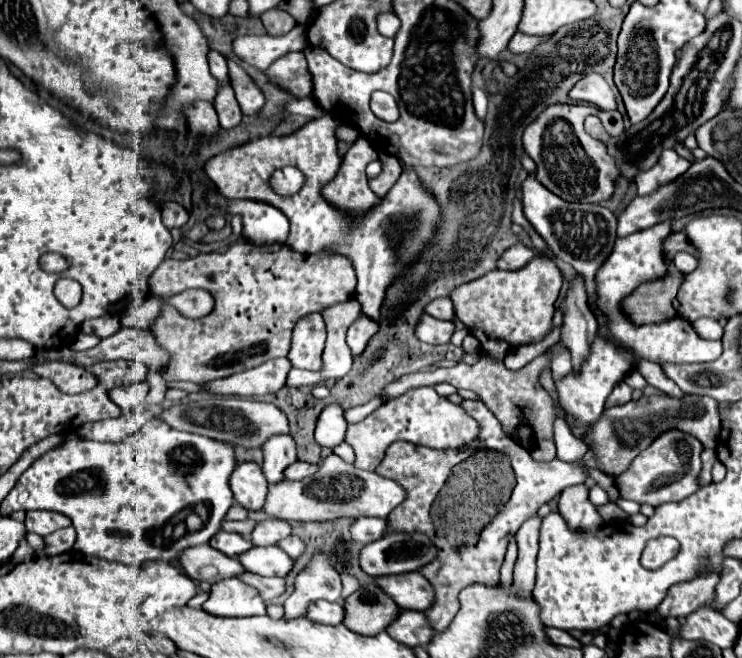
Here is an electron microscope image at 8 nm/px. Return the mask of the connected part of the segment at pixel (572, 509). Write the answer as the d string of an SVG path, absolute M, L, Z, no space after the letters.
M583 484L565 488L561 492L557 510L567 520L567 526L571 530L597 532L597 528L603 524L603 520L597 514L595 506L587 498L587 488Z

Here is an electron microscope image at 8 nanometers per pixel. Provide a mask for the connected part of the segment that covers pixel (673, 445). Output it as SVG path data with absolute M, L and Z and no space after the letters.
M671 428L663 434L659 434L651 442L651 446L645 448L631 462L631 466L615 480L615 486L621 494L621 498L657 508L659 504L679 502L679 500L691 496L695 490L699 490L697 476L701 470L701 460L699 460L701 450L703 450L703 444L695 436L691 436L687 432L679 432L677 428Z

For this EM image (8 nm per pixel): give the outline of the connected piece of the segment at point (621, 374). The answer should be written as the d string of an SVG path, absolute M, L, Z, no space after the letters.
M671 220L659 222L647 230L639 230L631 236L617 238L613 252L603 262L599 272L595 274L595 302L593 306L603 312L605 326L609 328L609 338L595 336L591 342L591 354L579 370L571 370L565 378L555 380L557 396L561 408L579 418L581 424L595 422L605 406L607 396L611 390L629 376L637 360L649 360L655 364L687 364L687 362L711 362L721 356L721 342L719 340L703 340L697 336L693 326L681 316L667 318L659 324L635 324L623 310L623 300L633 294L641 284L661 280L667 274L665 262L665 240L671 234Z

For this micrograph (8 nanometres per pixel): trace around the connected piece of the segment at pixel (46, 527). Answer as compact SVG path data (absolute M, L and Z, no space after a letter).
M31 510L27 512L25 518L25 530L35 532L39 536L49 536L51 532L69 526L71 520L59 512L49 512L49 510Z

